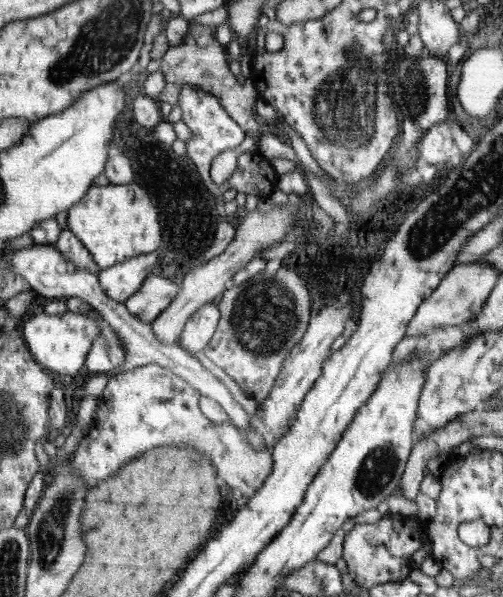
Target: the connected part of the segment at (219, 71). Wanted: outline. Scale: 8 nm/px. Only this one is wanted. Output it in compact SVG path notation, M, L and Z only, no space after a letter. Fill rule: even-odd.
M190 21L183 41L178 46L167 49L160 70L164 74L166 87L160 95L155 97L158 103L166 101L175 106L180 102L181 91L186 86L192 86L194 91L215 95L237 126L242 128L247 135L252 136L258 144L261 133L252 112L254 101L258 97L242 97L242 86L246 89L246 84L240 85L236 77L232 75L222 44L217 40L217 27L192 24Z

